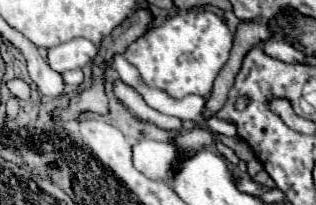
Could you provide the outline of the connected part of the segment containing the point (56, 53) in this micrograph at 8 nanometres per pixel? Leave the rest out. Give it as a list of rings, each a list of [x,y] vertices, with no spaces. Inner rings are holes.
[[[77,37],[57,47],[51,47],[47,55],[47,63],[51,69],[65,73],[69,69],[85,67],[89,61],[95,59],[95,55],[97,55],[97,47],[89,39]]]

